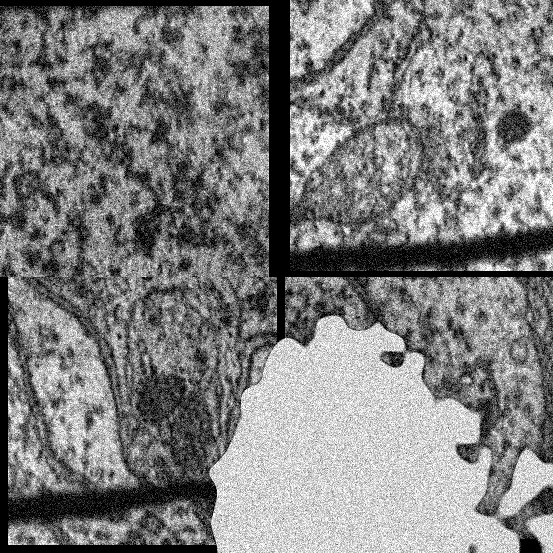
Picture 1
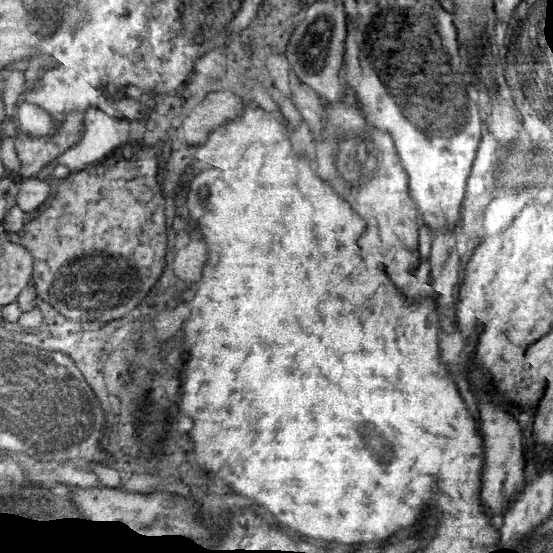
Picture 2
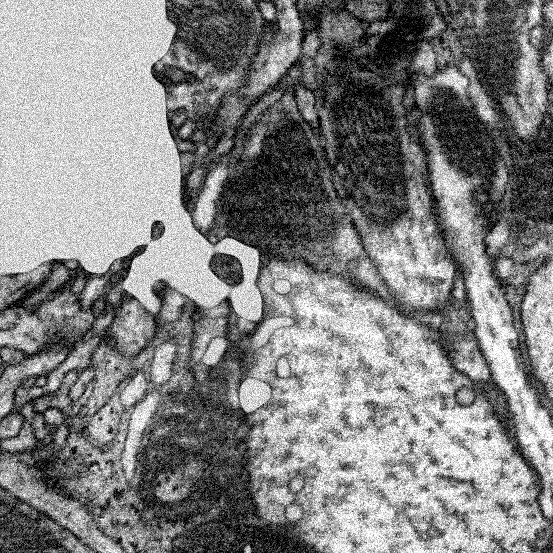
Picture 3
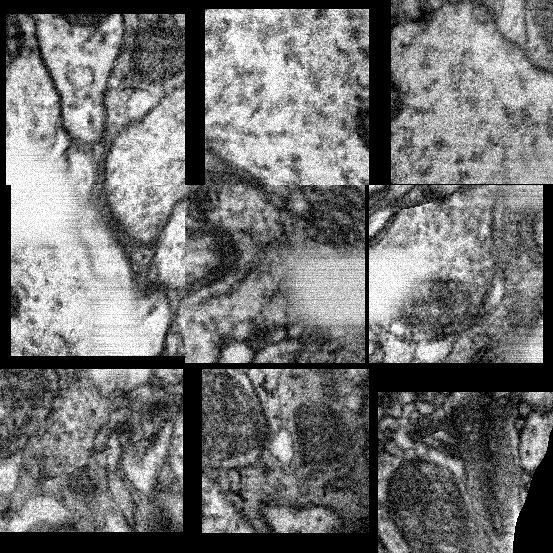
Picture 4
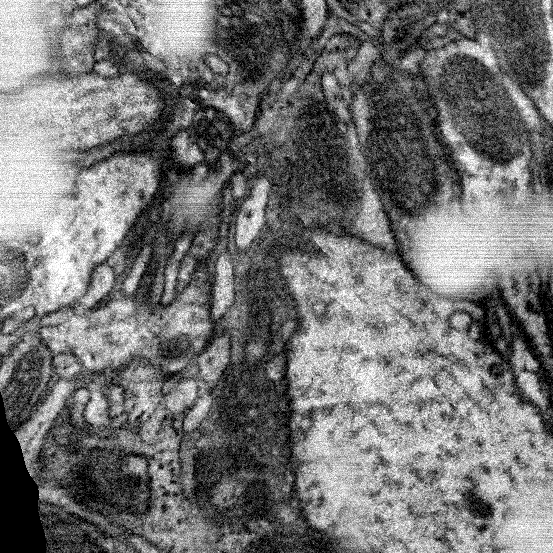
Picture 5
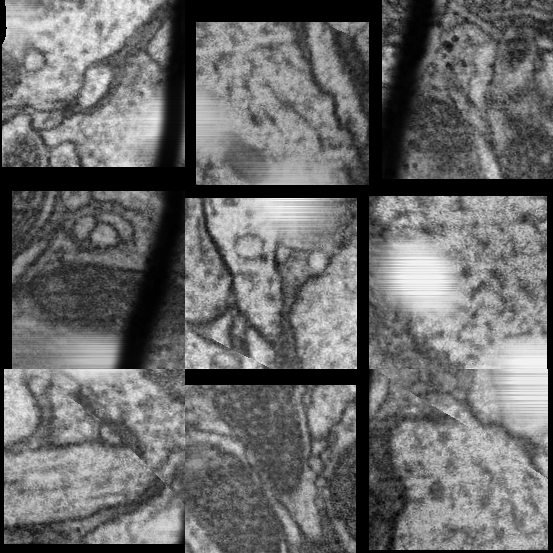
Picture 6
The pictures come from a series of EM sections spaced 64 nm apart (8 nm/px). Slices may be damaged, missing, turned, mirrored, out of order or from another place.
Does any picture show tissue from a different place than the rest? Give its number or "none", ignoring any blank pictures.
1

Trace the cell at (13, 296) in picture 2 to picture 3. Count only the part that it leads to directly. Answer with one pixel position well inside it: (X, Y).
(13, 357)

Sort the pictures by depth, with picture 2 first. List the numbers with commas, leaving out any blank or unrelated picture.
2, 4, 6, 5, 3

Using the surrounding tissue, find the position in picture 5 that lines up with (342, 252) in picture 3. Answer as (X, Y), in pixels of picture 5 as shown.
(371, 232)

